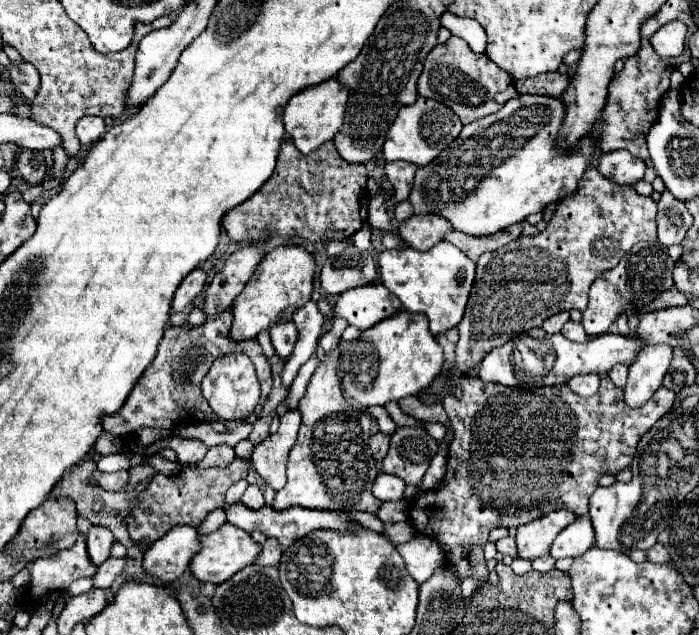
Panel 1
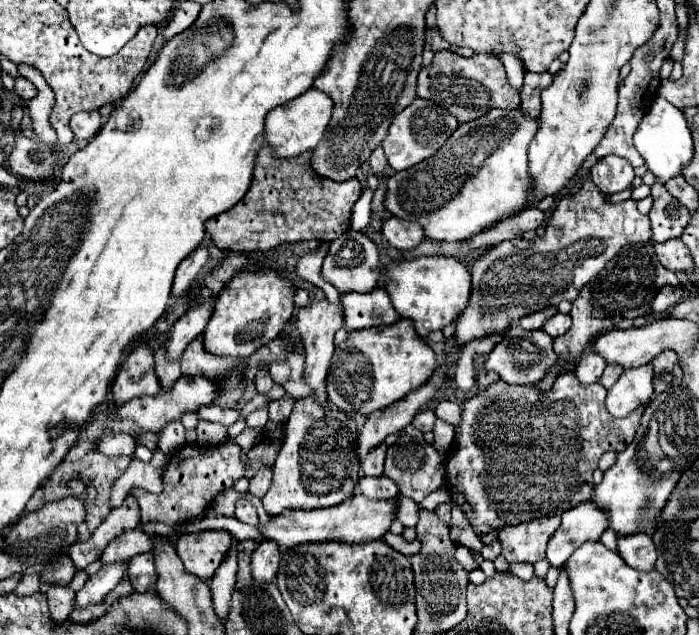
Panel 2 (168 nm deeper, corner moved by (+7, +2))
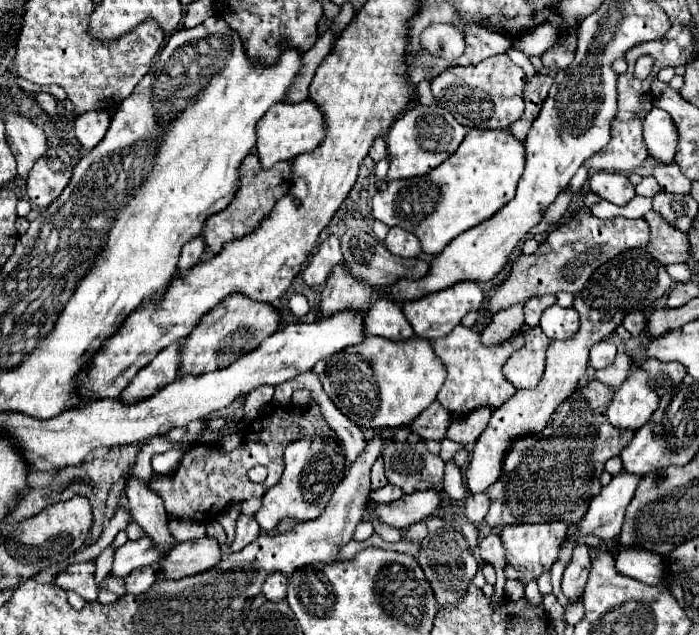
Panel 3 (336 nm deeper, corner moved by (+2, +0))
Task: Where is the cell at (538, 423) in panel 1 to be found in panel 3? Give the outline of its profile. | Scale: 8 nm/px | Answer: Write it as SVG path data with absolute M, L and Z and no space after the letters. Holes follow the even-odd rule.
M592 380L588 386L578 388L558 410L558 430L564 430L564 434L552 438L528 436L512 444L500 480L486 490L490 498L486 524L490 528L556 520L578 524L584 518L590 500L602 490L600 474L604 472L606 460L620 456L634 436L633 430L614 430L608 422L606 408L612 396L614 388Z

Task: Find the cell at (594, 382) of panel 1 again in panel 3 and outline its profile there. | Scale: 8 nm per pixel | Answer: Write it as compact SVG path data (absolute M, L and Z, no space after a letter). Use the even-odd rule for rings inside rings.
M602 340L602 342L592 346L592 350L590 350L590 364L592 364L592 368L600 370L600 368L610 366L614 356L616 356L616 344L612 340Z

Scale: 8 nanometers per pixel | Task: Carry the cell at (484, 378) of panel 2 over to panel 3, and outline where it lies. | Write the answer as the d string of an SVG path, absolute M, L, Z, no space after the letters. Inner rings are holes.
M456 326L448 336L434 340L432 342L434 352L444 360L444 366L448 370L448 378L446 378L442 390L438 392L438 402L452 416L468 416L472 410L476 410L480 406L498 408L500 404L504 404L516 392L516 388L510 382L506 382L506 378L502 374L502 366L510 358L510 354L522 346L522 342L524 342L522 334L516 334L514 338L510 338L502 344L486 346L486 344L482 344L480 332L476 326L472 326L472 328Z

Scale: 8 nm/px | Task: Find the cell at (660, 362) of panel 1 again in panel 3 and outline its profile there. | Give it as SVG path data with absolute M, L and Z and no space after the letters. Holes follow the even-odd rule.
M636 368L616 390L608 406L608 420L620 430L638 430L650 420L656 408L658 396L648 386L648 374Z

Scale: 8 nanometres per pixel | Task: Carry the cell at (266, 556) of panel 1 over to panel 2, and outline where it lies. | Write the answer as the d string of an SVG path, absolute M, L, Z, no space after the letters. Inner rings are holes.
M263 540L251 556L251 574L259 582L273 582L279 568L281 552L273 540Z

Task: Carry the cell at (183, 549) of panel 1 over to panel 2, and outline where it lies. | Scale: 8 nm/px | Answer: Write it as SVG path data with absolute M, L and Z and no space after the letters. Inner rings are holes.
M145 552L145 554L135 556L127 566L127 574L129 574L129 580L137 592L151 590L157 582L153 552Z

